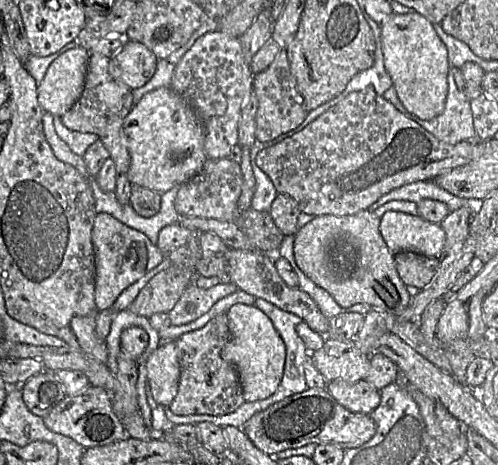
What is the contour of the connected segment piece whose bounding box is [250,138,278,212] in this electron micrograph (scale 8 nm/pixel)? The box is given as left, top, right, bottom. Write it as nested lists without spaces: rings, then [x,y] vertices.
[[[276,138],[269,142],[256,141],[250,150],[250,160],[255,177],[256,189],[250,208],[262,212],[270,212],[271,205],[278,192],[265,172],[258,166],[257,154],[276,144]]]

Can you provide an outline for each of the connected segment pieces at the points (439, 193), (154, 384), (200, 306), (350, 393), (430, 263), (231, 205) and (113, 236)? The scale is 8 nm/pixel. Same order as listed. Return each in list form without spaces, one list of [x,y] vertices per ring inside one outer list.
[[[423,180],[412,182],[390,191],[380,197],[367,210],[374,212],[380,206],[394,200],[418,203],[422,199],[432,199],[443,202],[448,206],[450,212],[461,207],[469,207],[471,209],[479,207],[479,202],[482,200],[457,197],[438,186],[434,181]]]
[[[176,341],[159,345],[147,358],[145,366],[153,399],[168,407],[177,395],[180,381]]]
[[[220,283],[208,289],[189,284],[182,295],[168,313],[172,325],[180,326],[192,322],[206,312],[220,299],[238,290],[236,284]]]
[[[334,380],[327,383],[326,390],[339,404],[353,413],[370,415],[381,401],[380,391],[367,380]]]
[[[417,252],[397,253],[394,261],[401,280],[412,291],[420,291],[427,287],[435,278],[440,266],[439,258]]]
[[[230,158],[208,160],[195,177],[180,185],[175,209],[180,217],[202,217],[236,223],[242,184],[243,176],[239,163]]]
[[[97,213],[92,243],[95,255],[95,304],[100,311],[109,309],[128,286],[158,266],[166,255],[142,232],[130,228],[108,213]]]

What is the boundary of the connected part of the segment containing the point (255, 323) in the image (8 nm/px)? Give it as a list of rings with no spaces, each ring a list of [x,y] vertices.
[[[233,305],[228,311],[230,339],[221,357],[237,369],[245,402],[271,396],[278,388],[284,372],[286,348],[271,319],[255,306]]]

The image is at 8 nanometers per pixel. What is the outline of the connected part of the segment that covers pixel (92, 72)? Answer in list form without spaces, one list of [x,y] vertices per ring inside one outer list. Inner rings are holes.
[[[97,52],[90,53],[83,92],[61,119],[68,129],[94,133],[103,142],[116,166],[115,196],[121,204],[127,205],[132,187],[128,177],[131,157],[123,141],[123,123],[133,107],[133,90],[112,77],[109,71],[110,60]]]

